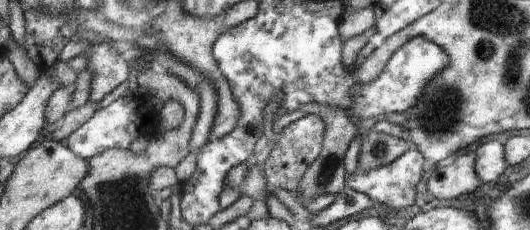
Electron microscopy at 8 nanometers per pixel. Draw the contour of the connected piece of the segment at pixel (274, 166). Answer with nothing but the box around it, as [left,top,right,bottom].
[262,114,324,192]

